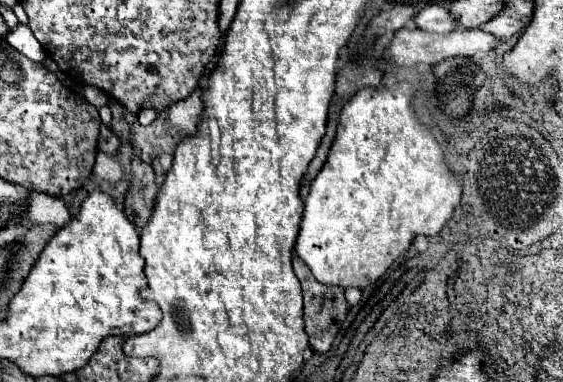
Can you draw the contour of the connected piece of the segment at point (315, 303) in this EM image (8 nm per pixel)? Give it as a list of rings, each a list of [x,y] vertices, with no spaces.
[[[293,256],[293,270],[303,286],[303,298],[305,298],[305,332],[309,334],[309,344],[315,352],[327,352],[341,328],[341,324],[345,322],[347,316],[347,300],[343,296],[343,290],[337,286],[325,286],[319,284],[311,270],[303,264],[303,260],[299,256]]]

